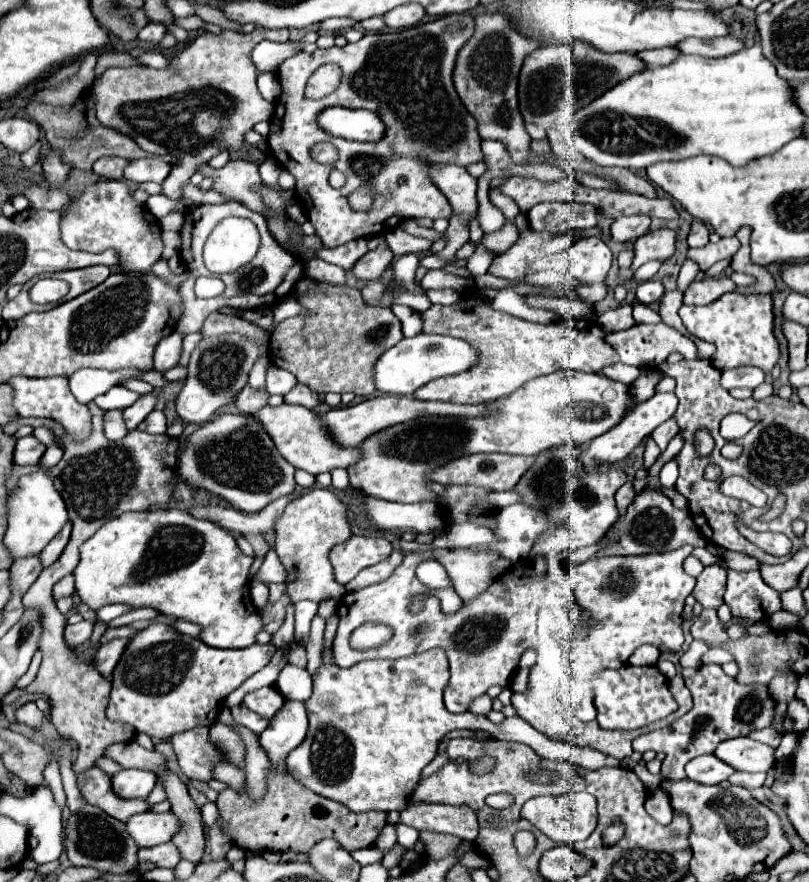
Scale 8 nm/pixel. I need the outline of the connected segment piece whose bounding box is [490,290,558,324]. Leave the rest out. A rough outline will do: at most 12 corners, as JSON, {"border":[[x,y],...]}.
{"border":[[500,290],[494,310],[530,322],[558,320],[554,312],[530,308],[514,290]]}

